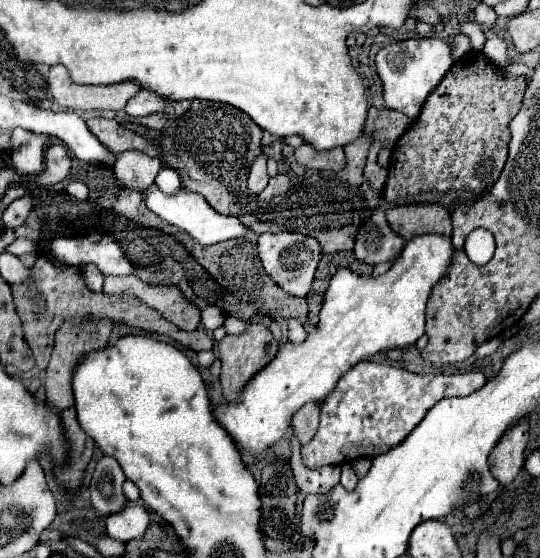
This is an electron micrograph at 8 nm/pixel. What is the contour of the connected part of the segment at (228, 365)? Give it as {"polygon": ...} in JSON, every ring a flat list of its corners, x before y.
{"polygon":[[251,322,249,328,243,334,227,334,219,346,219,360,221,360,221,388,223,388,223,396,227,400,235,400,237,392,241,390,241,386,255,374,259,372,259,368,263,368,279,350,279,342,273,338,273,334,269,332,269,328,263,322]]}

